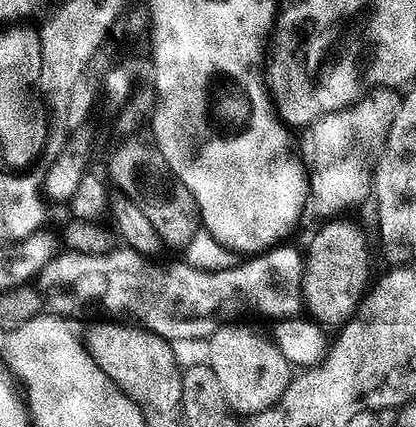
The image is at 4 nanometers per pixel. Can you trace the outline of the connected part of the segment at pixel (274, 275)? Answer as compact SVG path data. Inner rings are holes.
M276 245L263 253L244 259L247 260L245 262L236 263L234 268L216 272L197 270L186 262L165 268L157 264L161 262L147 259L126 246L119 246L116 252L105 251L99 256L63 250L52 257L47 268L38 277L37 284L45 293L46 311L56 316L71 318L82 304L95 303L100 304L107 312L120 312L123 315L120 317L134 322L140 328L146 328L147 331L157 334L168 342L176 342L175 340L203 342L219 329L220 324L230 321L234 317L231 316L234 312L239 312L245 307L253 308L273 320L292 319L302 311L305 258L300 249L298 251L289 245Z

